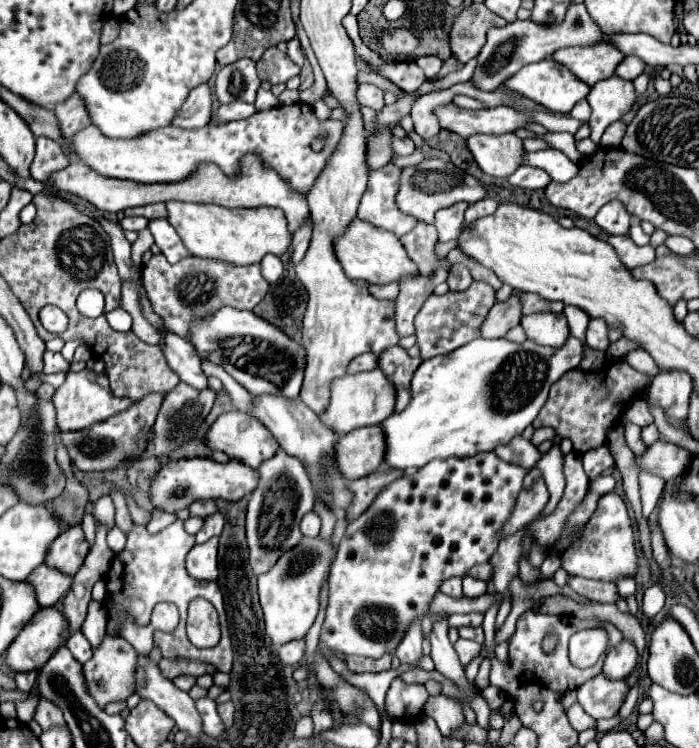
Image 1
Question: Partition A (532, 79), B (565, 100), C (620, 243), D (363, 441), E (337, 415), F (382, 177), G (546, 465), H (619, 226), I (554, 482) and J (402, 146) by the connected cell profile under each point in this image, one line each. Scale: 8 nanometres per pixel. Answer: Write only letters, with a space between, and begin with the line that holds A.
A B
C
D
E
F
G I
H
J

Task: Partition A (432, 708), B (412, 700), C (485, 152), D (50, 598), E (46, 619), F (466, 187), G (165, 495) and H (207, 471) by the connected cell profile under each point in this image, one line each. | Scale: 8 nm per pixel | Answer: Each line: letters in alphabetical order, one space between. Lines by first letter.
A
B
C
D
E
F
G H

